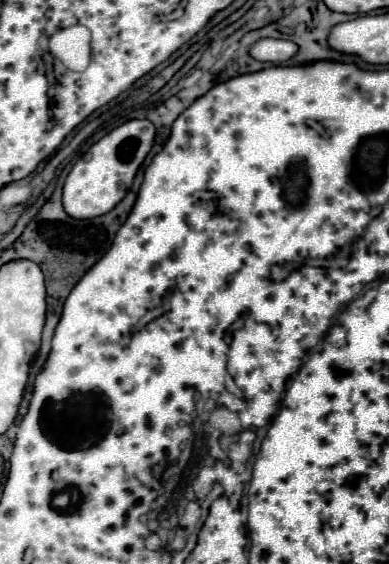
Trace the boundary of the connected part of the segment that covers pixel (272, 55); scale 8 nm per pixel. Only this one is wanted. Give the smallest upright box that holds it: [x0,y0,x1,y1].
[249,39,297,63]

